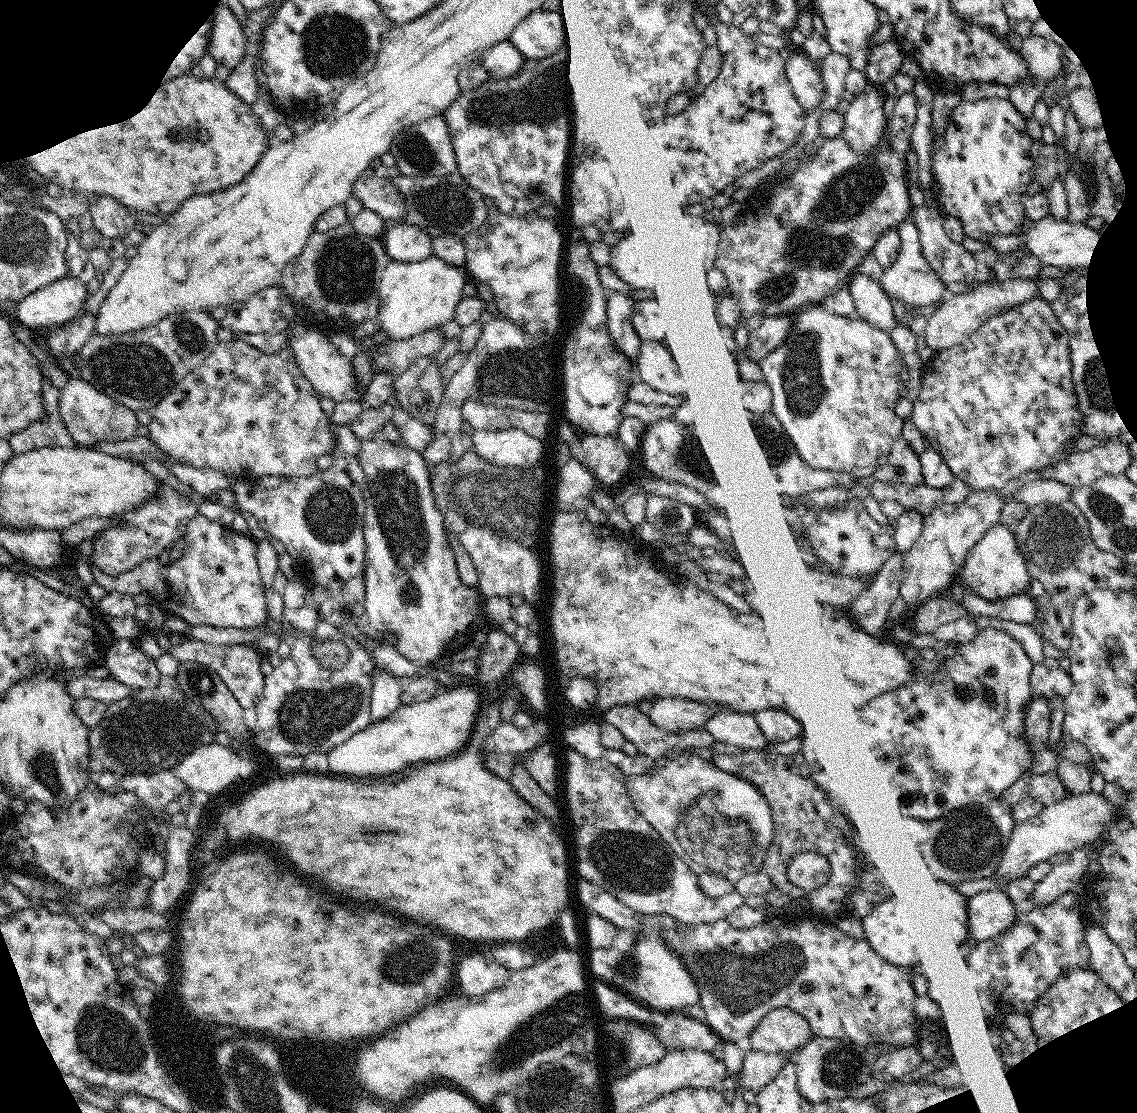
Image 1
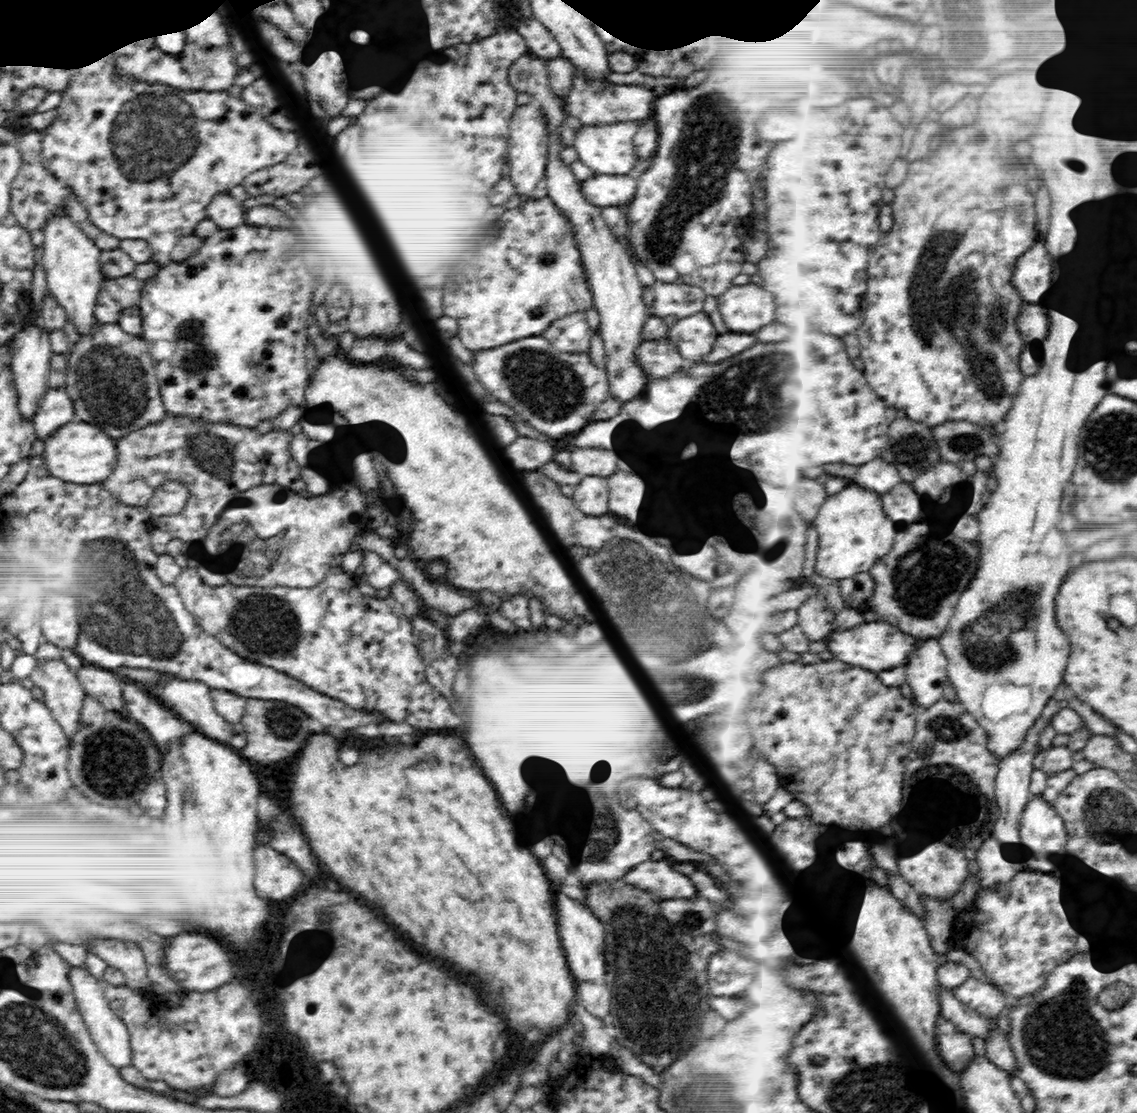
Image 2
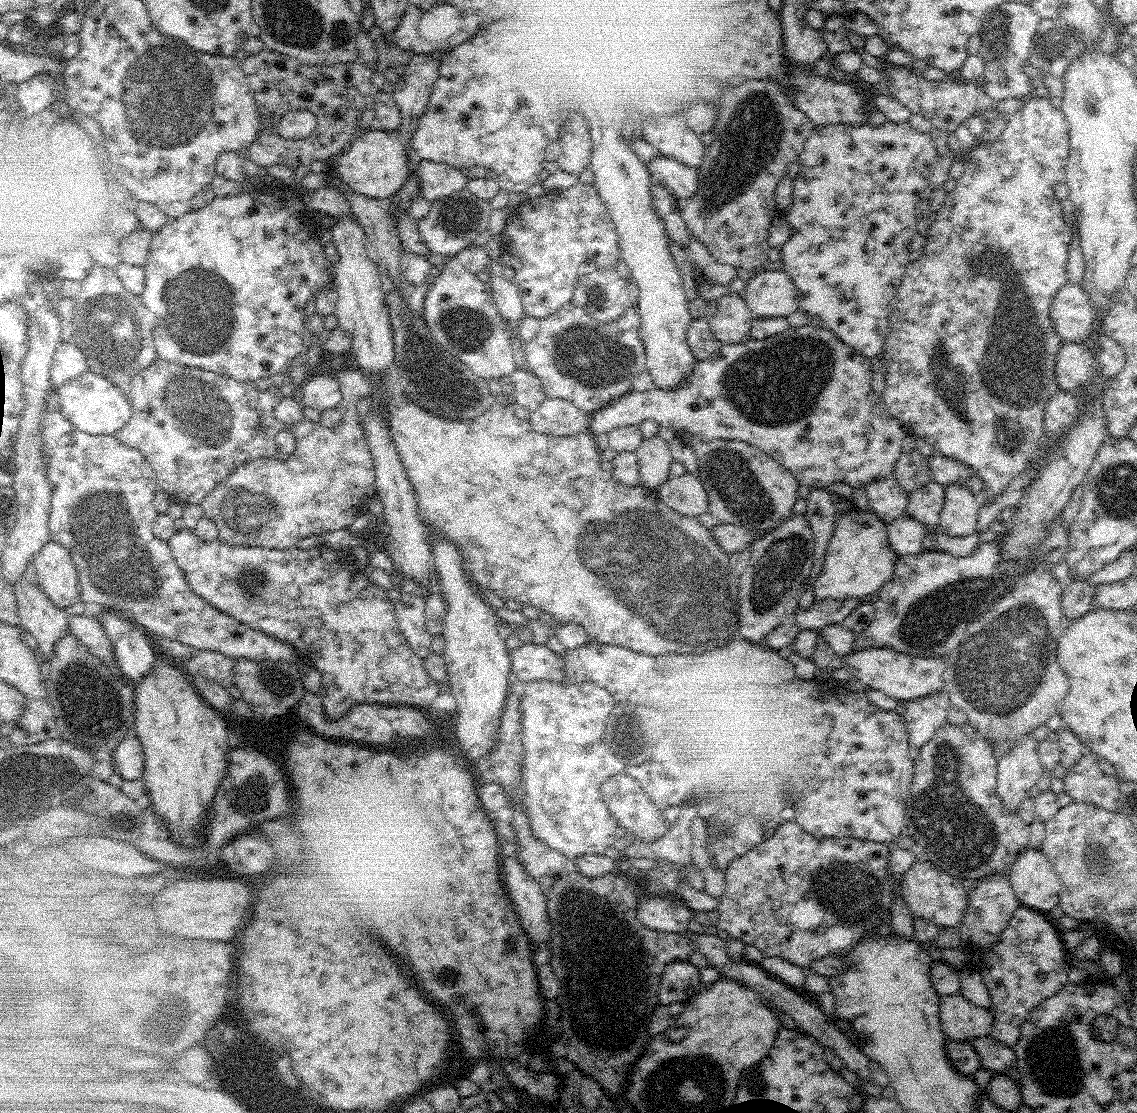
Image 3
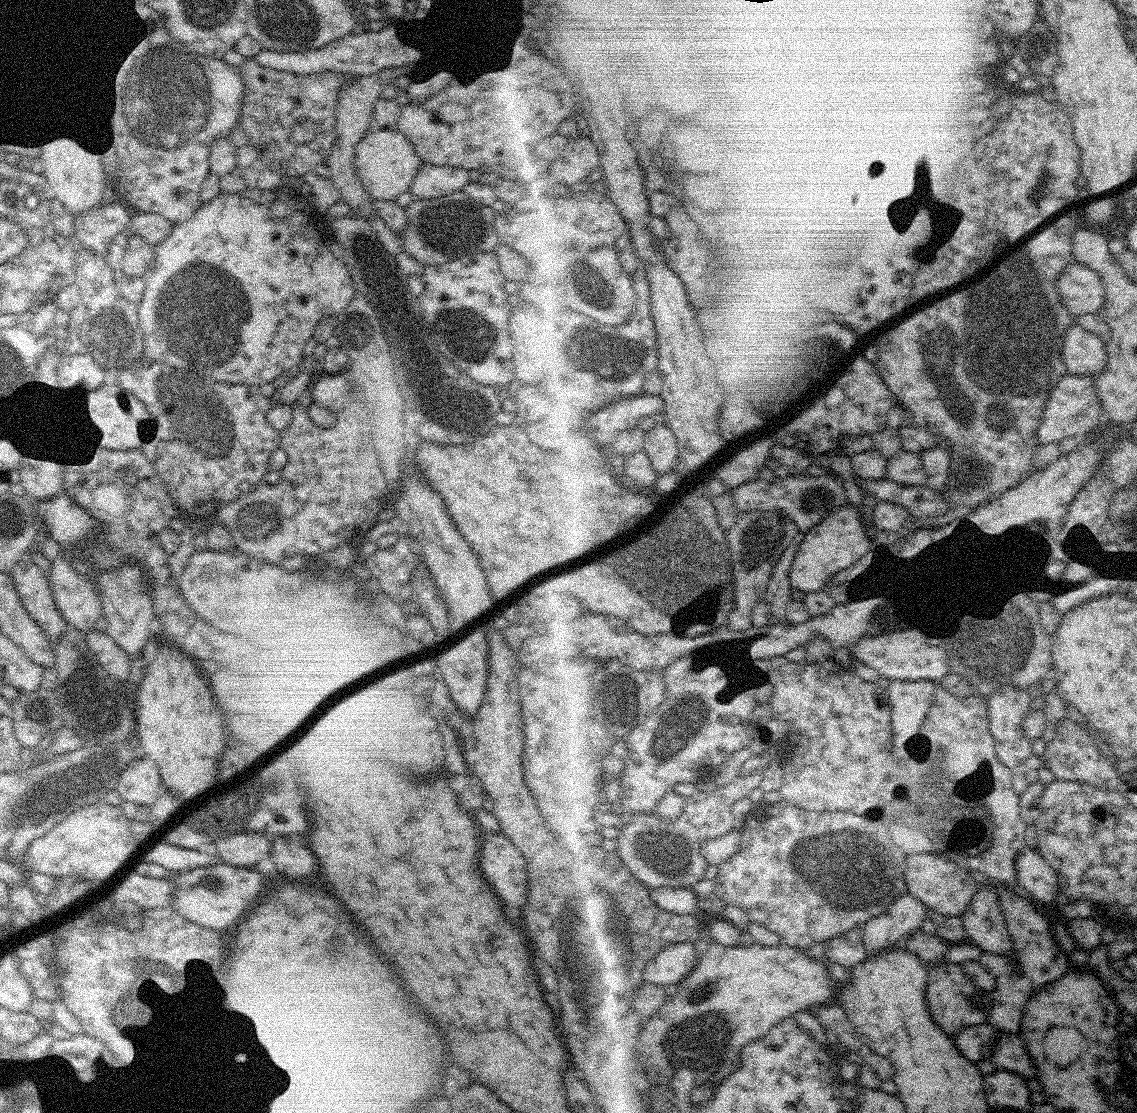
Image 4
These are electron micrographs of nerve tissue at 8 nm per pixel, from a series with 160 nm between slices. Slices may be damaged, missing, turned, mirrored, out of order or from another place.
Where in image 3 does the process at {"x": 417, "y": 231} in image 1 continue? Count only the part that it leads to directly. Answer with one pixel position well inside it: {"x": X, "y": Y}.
{"x": 906, "y": 536}

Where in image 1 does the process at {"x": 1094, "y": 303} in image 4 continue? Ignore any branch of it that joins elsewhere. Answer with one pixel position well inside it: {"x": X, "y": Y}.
{"x": 541, "y": 32}

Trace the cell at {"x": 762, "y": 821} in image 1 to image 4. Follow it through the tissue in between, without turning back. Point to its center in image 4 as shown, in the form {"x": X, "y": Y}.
{"x": 332, "y": 487}

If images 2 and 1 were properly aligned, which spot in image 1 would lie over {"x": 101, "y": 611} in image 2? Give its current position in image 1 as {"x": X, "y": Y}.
{"x": 756, "y": 987}

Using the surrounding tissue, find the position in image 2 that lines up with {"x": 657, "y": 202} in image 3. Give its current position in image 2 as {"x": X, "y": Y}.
{"x": 611, "y": 220}

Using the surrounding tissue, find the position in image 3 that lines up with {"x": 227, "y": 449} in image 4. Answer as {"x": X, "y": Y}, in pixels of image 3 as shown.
{"x": 218, "y": 428}

